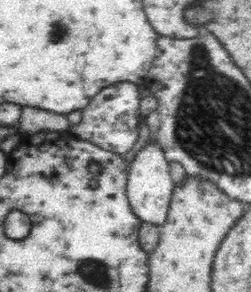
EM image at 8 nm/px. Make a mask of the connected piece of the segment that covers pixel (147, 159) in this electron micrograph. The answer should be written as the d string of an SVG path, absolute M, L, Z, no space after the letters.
M151 140L139 150L128 168L127 198L131 203L133 213L143 222L161 226L167 220L171 195L175 182L170 174L170 167L161 145L154 144Z

